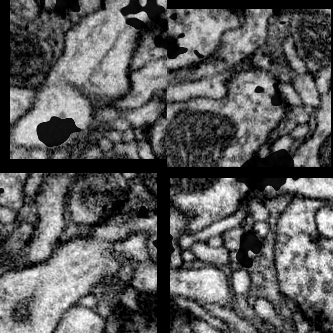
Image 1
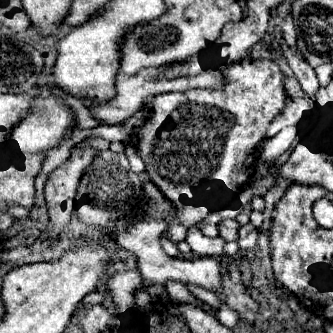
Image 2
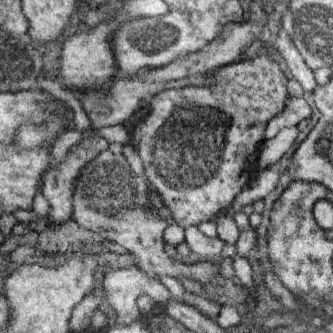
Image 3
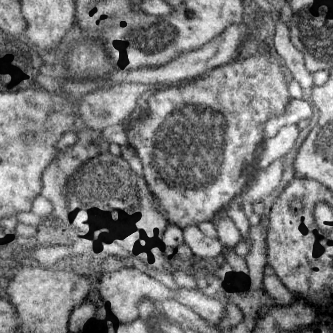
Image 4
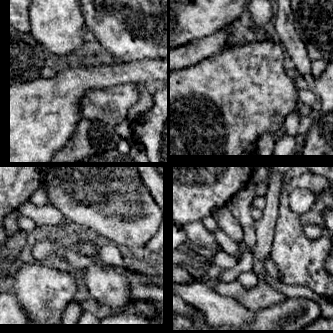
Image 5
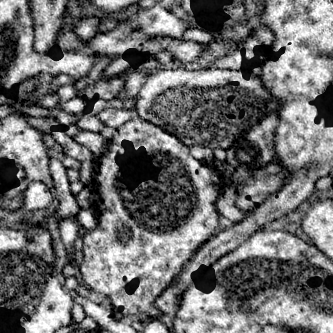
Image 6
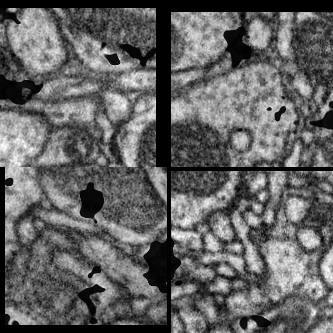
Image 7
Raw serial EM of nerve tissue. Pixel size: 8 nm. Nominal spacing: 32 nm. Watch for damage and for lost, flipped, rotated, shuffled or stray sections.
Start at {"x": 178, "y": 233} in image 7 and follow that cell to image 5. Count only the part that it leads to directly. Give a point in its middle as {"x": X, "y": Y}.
{"x": 199, "y": 234}

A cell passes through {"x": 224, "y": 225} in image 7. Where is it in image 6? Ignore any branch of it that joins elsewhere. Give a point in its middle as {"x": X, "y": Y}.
{"x": 96, "y": 143}

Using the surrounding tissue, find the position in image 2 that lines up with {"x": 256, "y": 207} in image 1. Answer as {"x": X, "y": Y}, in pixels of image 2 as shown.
{"x": 253, "y": 196}

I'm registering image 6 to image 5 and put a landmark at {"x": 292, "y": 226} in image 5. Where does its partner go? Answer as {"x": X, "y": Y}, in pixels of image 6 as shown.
{"x": 31, "y": 168}

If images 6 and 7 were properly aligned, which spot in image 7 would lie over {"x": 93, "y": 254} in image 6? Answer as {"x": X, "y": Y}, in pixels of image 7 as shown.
{"x": 277, "y": 137}

